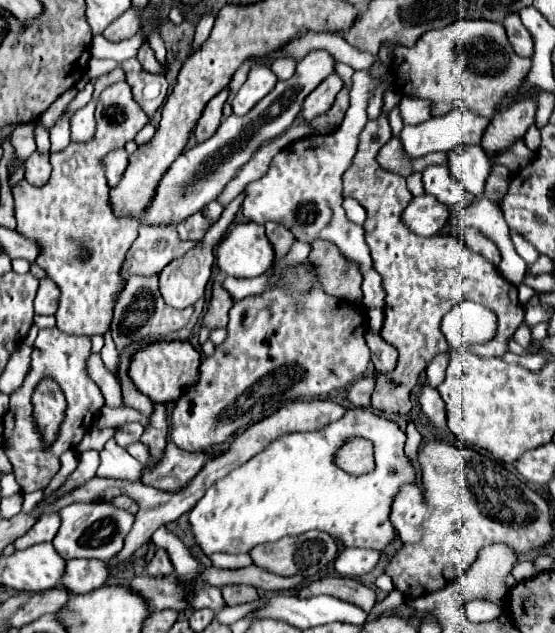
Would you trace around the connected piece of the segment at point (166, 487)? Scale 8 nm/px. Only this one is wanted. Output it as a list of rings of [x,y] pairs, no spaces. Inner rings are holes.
[[[170,441],[162,461],[142,471],[142,483],[166,493],[176,493],[178,489],[184,489],[214,457],[216,453],[188,453]]]

